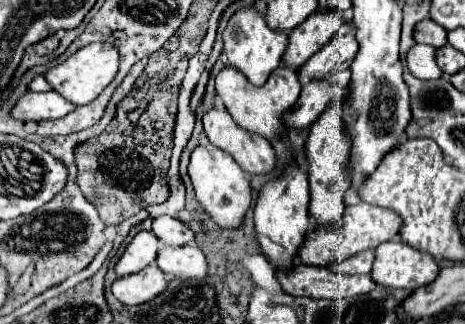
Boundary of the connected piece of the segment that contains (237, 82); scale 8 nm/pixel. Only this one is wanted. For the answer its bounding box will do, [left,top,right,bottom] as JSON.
[215,66,301,140]

